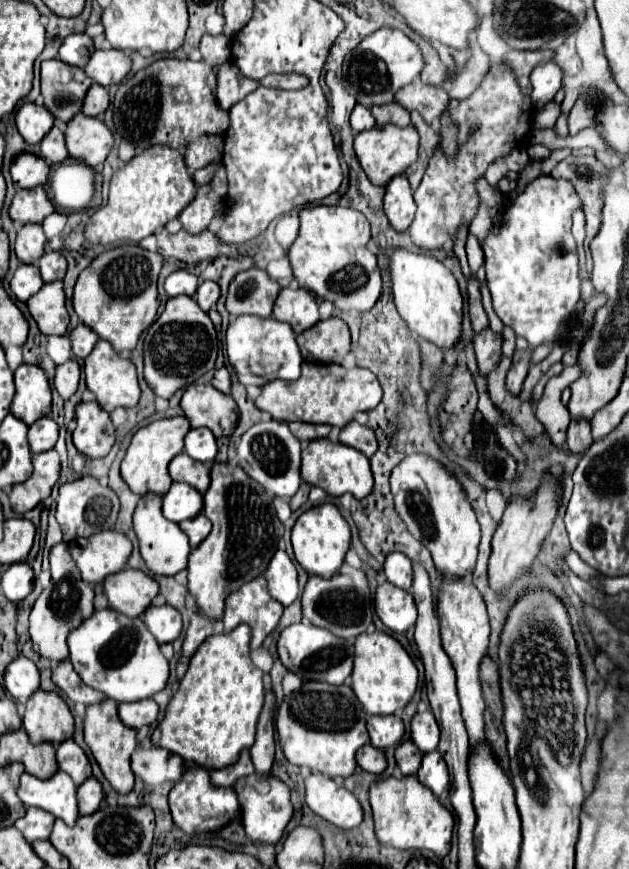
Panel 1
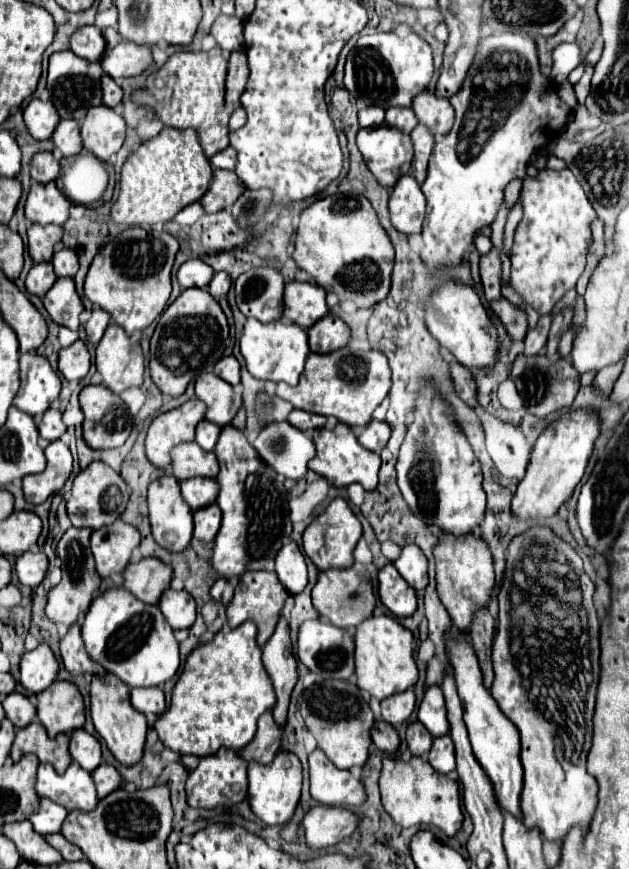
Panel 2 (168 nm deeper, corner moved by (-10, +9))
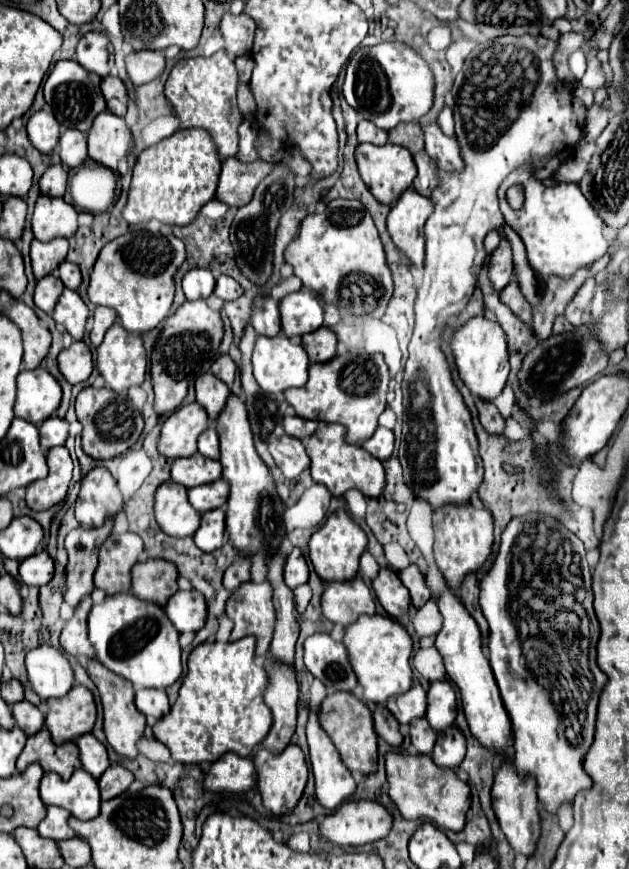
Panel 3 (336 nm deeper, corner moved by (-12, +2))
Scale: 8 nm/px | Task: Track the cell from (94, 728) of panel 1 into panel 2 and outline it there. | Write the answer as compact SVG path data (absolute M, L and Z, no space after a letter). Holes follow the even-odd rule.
M106 675L104 679L92 679L92 689L90 689L90 715L94 721L94 727L98 735L104 739L108 745L110 753L126 767L136 765L142 759L144 753L144 739L146 739L146 717L136 711L130 703L130 689L126 683L116 679L114 675Z

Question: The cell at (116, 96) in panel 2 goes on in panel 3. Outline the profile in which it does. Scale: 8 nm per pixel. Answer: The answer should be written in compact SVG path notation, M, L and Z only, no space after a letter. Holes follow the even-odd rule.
M106 76L102 80L102 94L106 98L108 110L116 116L124 116L126 114L126 106L128 106L128 92L126 86L120 78L114 76Z

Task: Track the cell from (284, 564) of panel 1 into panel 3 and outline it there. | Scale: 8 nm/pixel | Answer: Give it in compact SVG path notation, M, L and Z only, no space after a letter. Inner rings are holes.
M294 548L288 558L286 558L286 566L284 566L284 580L288 588L298 588L300 584L308 582L308 564L306 558L302 556L300 548Z

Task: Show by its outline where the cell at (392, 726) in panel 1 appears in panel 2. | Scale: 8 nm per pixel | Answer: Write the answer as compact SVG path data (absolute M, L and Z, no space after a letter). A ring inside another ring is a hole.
M404 691L402 695L394 695L382 701L382 719L390 725L406 723L414 711L414 705L416 705L414 691Z

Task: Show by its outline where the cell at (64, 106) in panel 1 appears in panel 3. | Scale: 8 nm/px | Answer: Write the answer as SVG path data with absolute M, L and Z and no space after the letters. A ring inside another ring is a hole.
M60 60L52 68L52 72L44 84L44 98L52 106L54 116L62 128L76 128L82 132L90 130L94 118L106 110L106 102L100 92L100 82L102 82L100 76L84 70L76 60L70 60L70 62Z

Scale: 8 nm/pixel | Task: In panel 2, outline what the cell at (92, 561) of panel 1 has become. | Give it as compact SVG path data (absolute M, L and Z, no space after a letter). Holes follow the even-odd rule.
M116 519L108 527L92 531L90 545L96 559L96 571L100 577L108 577L124 571L132 551L140 545L140 533L134 525Z

